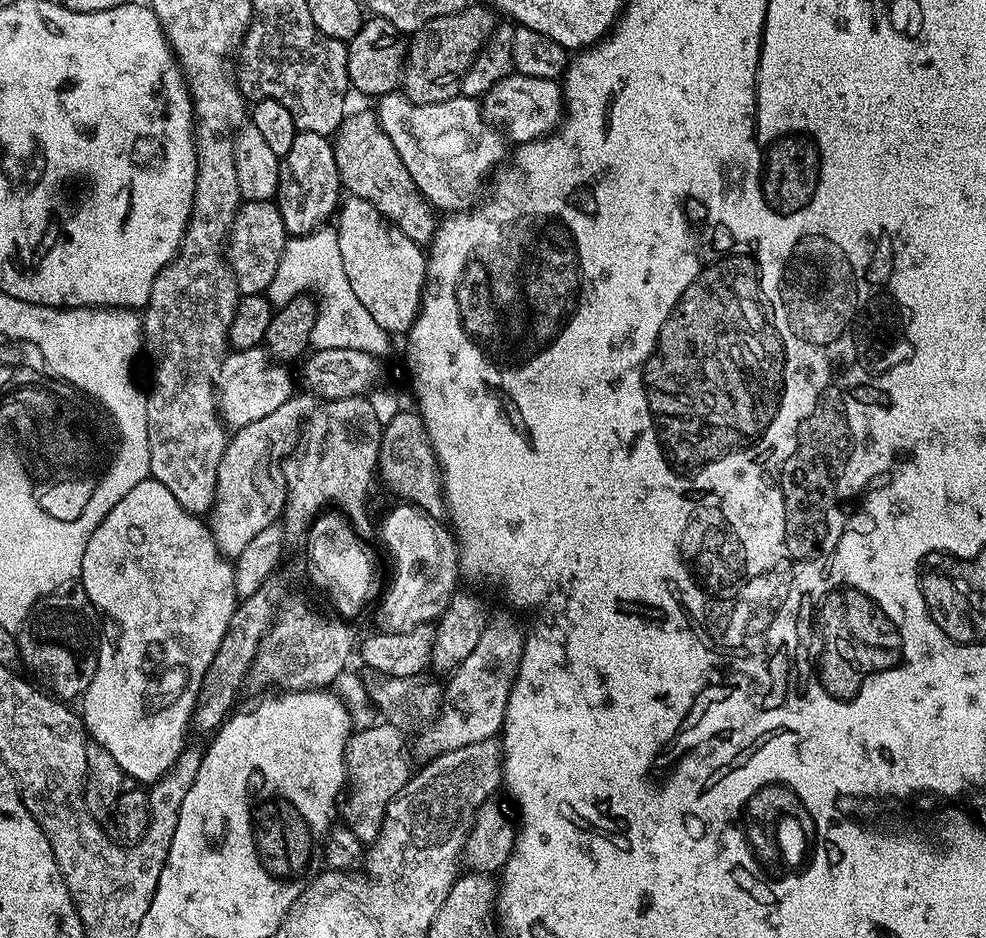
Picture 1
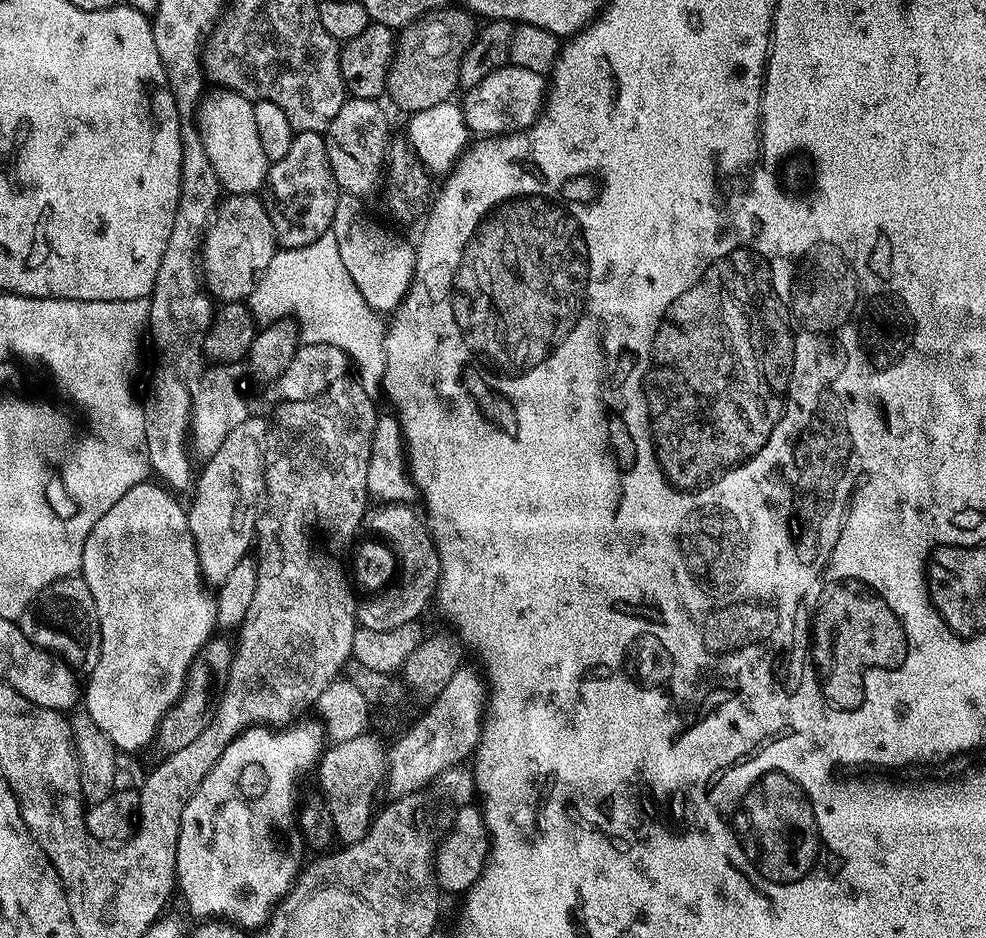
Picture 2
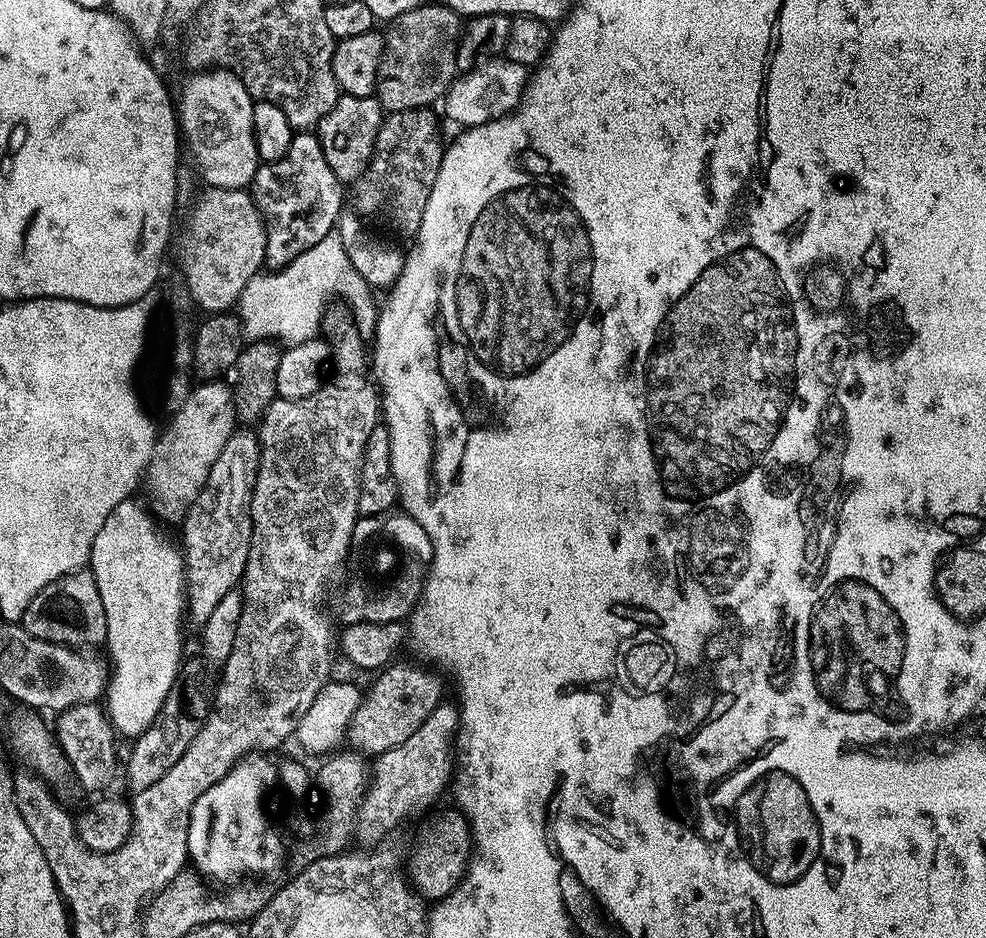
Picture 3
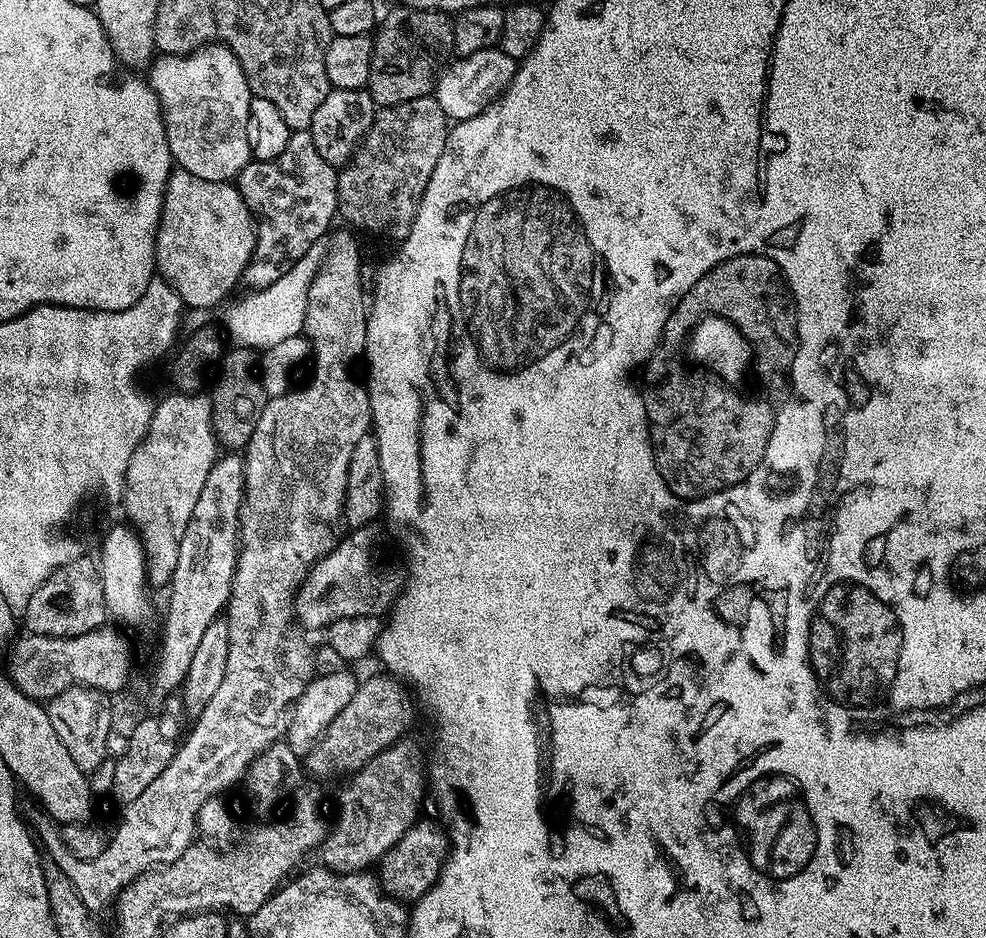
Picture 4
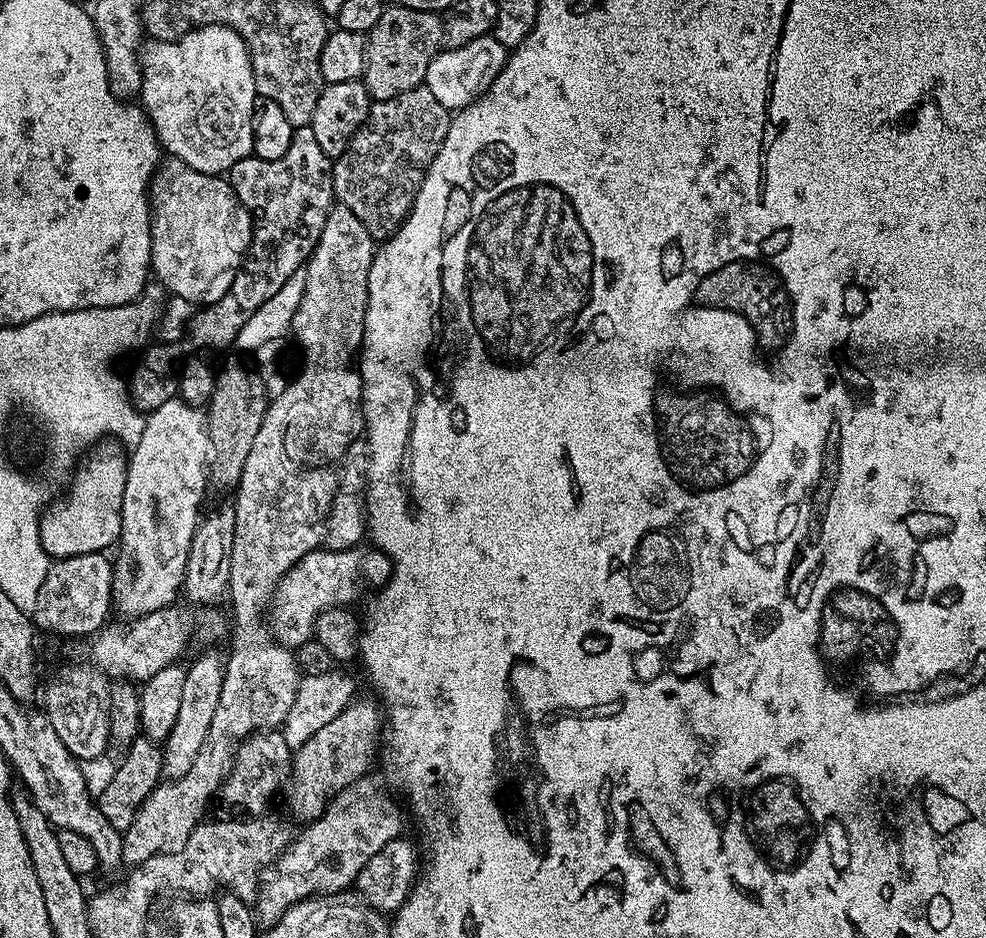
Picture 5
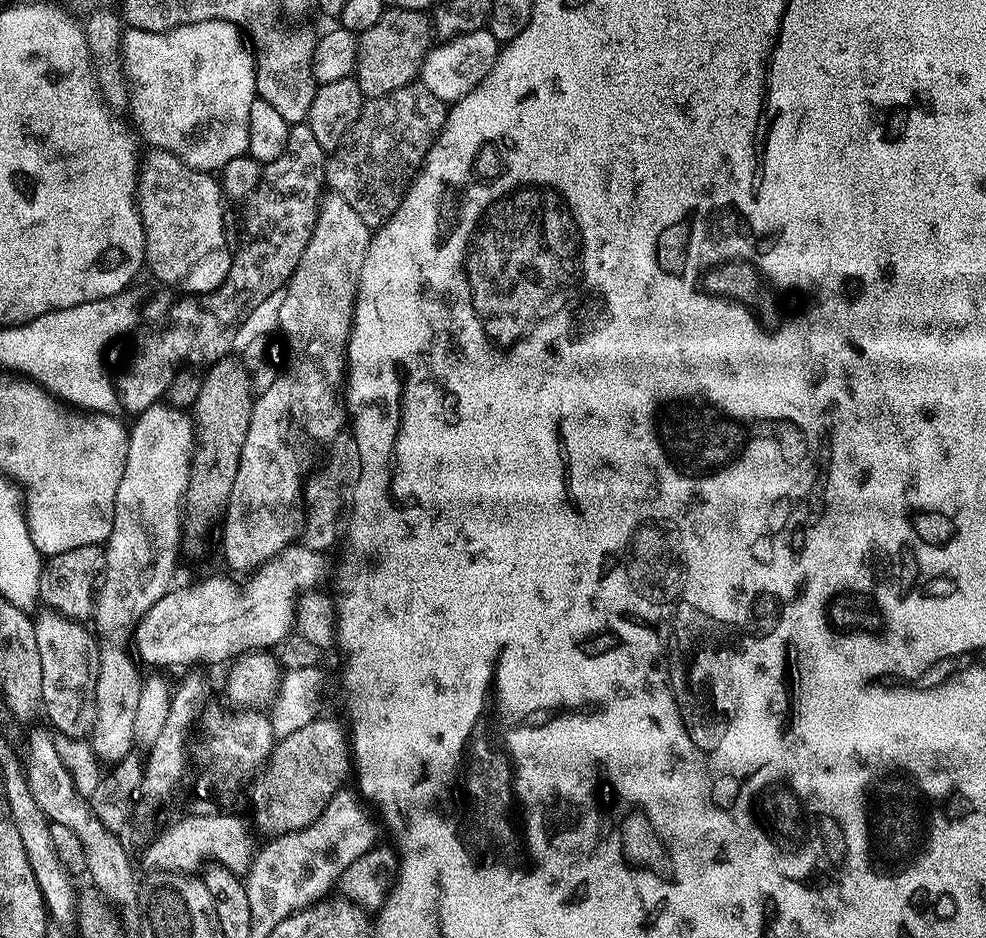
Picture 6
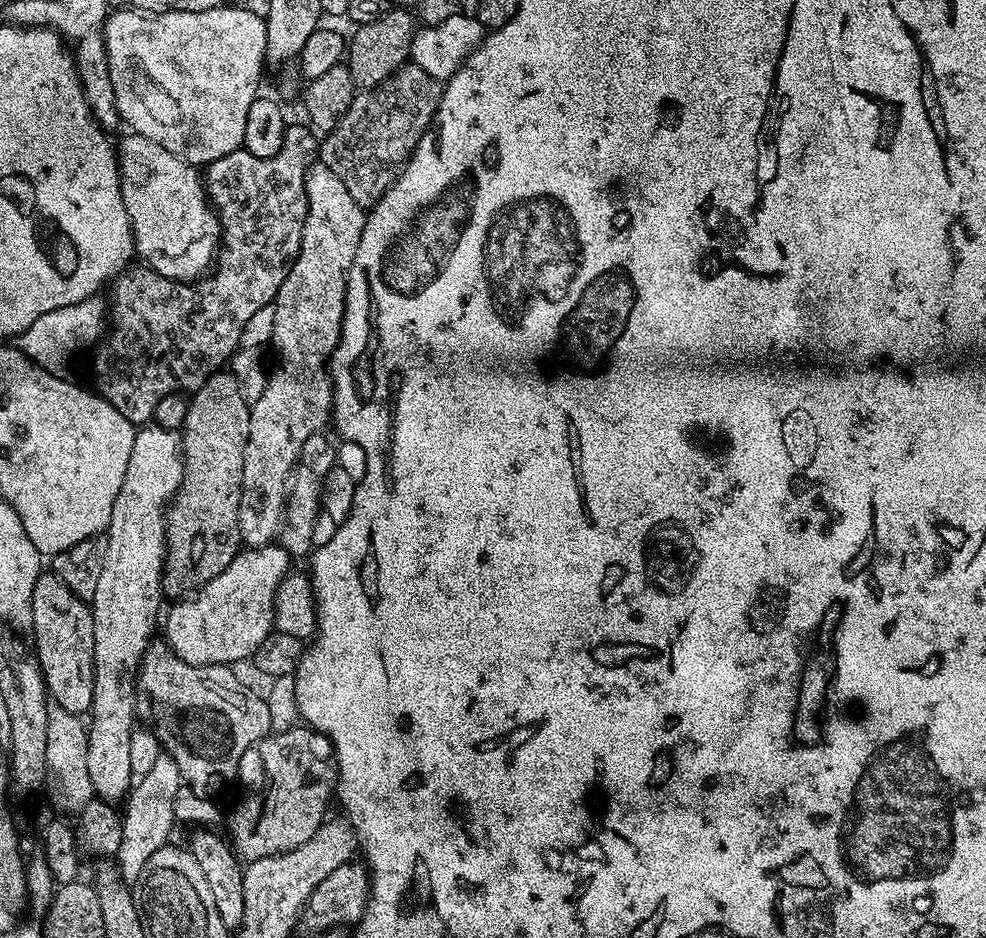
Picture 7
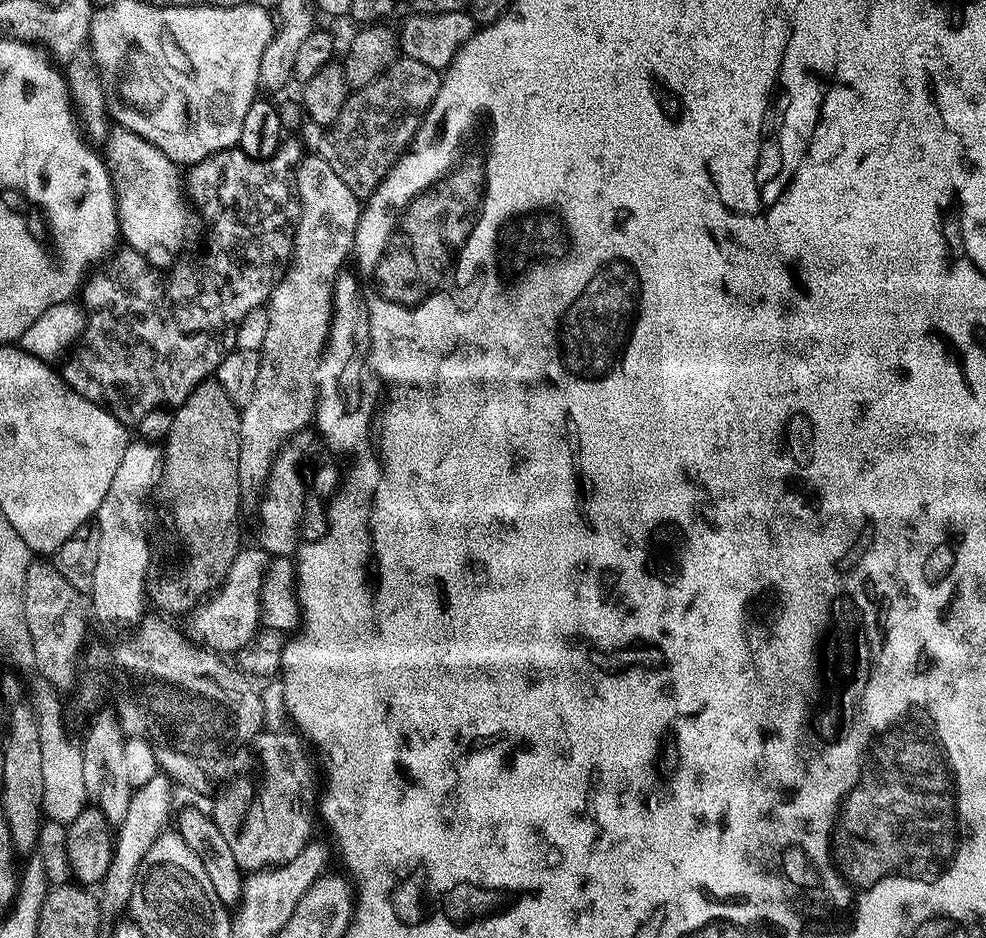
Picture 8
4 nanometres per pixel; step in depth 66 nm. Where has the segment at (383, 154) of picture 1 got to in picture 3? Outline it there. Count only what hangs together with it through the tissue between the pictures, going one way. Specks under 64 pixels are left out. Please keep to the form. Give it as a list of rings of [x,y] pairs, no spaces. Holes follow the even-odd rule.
[[[341,95],[330,112],[321,118],[318,135],[322,154],[326,154],[330,170],[334,170],[334,174],[341,182],[356,181],[366,170],[374,154],[374,142],[378,138],[378,130],[384,117],[385,113],[375,95],[366,98]]]

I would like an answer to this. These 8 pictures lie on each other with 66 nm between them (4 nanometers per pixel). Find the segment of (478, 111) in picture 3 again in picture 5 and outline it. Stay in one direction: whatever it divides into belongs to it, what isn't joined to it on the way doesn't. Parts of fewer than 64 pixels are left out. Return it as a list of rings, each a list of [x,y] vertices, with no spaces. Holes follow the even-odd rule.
[[[491,34],[482,38],[474,38],[474,42],[466,42],[457,48],[445,47],[437,52],[435,58],[430,62],[423,87],[428,88],[430,94],[434,94],[434,98],[438,98],[438,102],[442,102],[442,106],[446,106],[449,110],[465,108],[466,105],[473,104],[482,93],[487,92],[488,87],[494,82],[494,78],[498,78],[498,74],[504,69],[509,55],[509,49],[504,48],[502,42],[498,42]]]

